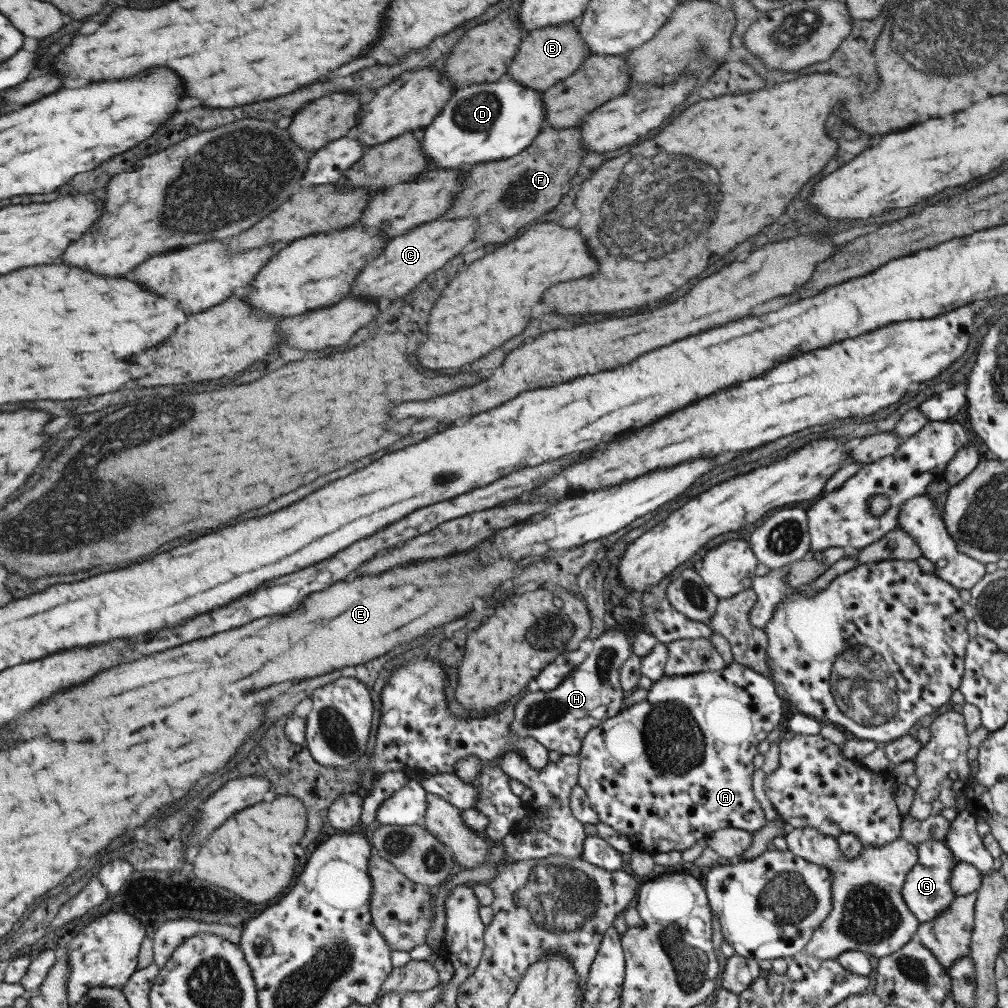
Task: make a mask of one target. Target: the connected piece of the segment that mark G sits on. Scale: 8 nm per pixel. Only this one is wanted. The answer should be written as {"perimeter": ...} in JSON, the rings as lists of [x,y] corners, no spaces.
{"perimeter":[[[939,839],[935,841],[923,841],[916,846],[917,862],[909,869],[906,874],[905,880],[902,884],[902,899],[905,901],[907,908],[911,911],[911,914],[918,920],[918,922],[927,922],[934,919],[937,914],[945,910],[950,902],[957,897],[951,890],[950,882],[950,868],[956,865],[956,860],[952,855],[949,848],[946,847],[946,843]]]}

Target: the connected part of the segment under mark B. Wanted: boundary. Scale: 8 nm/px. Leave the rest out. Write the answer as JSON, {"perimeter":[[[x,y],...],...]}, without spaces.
{"perimeter":[[[577,22],[546,26],[524,32],[506,75],[511,80],[519,81],[527,89],[542,93],[556,82],[568,78],[589,55],[587,43],[578,33]]]}

